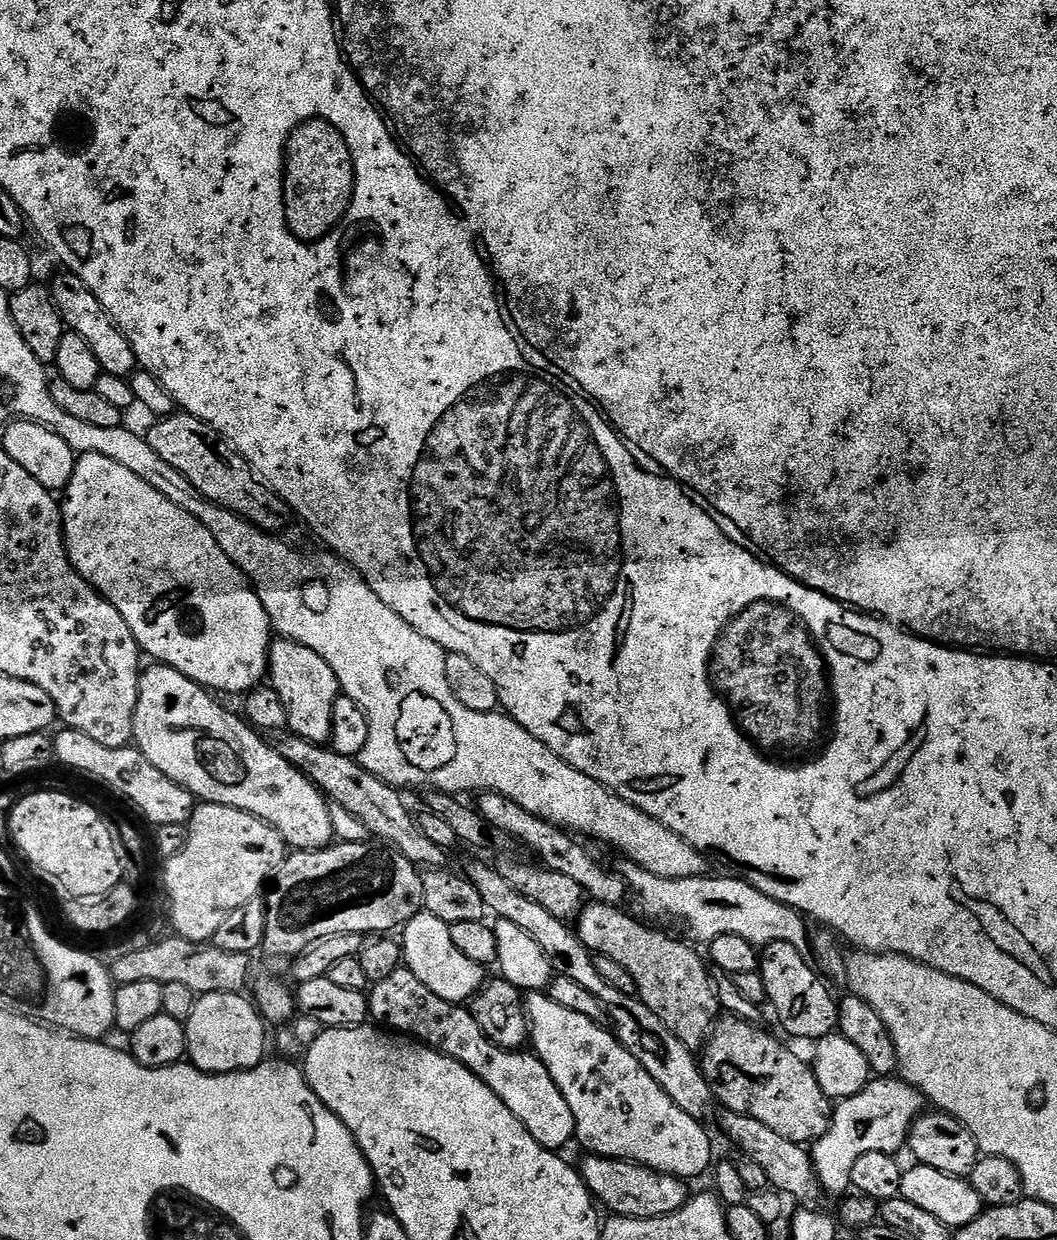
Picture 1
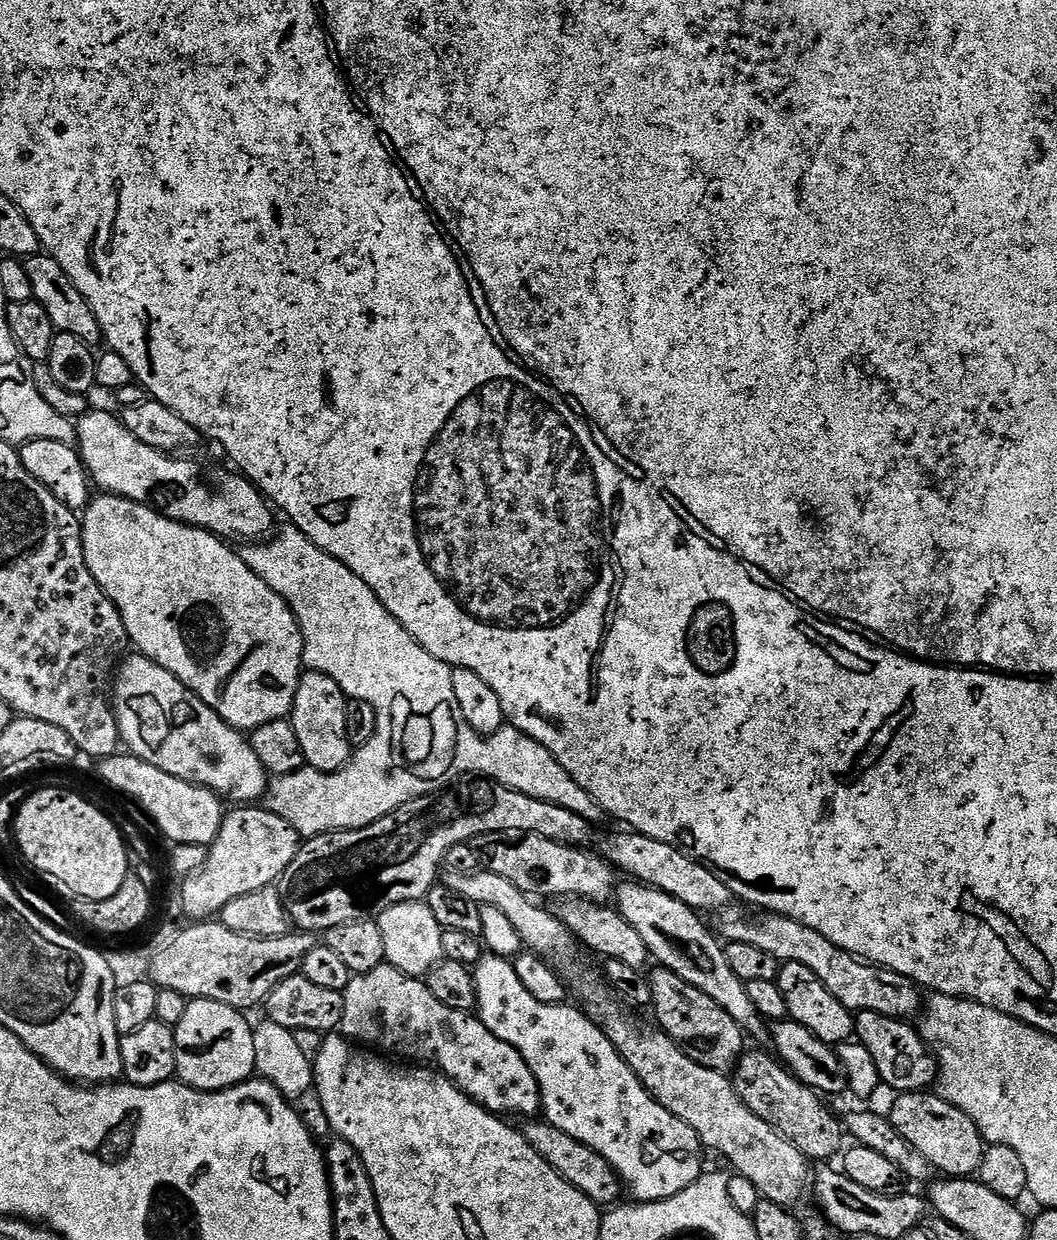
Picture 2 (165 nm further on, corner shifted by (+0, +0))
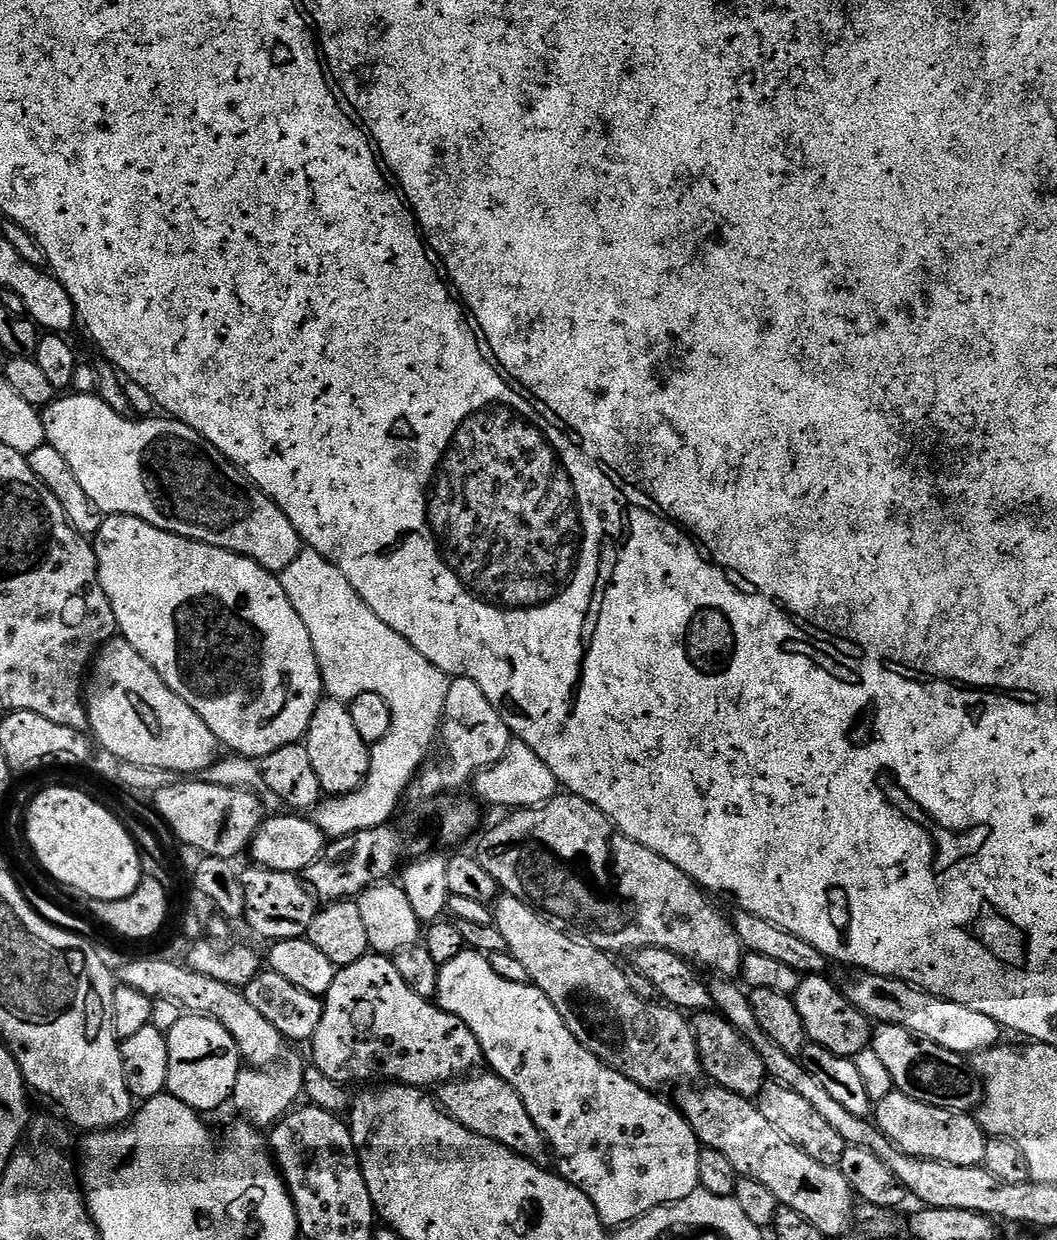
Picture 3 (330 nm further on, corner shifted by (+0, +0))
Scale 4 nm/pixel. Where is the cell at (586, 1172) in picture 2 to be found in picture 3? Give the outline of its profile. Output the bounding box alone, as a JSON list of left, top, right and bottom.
[438,1074,550,1165]

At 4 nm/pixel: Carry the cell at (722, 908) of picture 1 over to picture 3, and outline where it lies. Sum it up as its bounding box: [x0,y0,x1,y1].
[846,971,1001,1057]

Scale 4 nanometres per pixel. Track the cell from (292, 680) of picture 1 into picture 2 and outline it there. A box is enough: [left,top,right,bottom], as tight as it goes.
[290,670,354,772]

